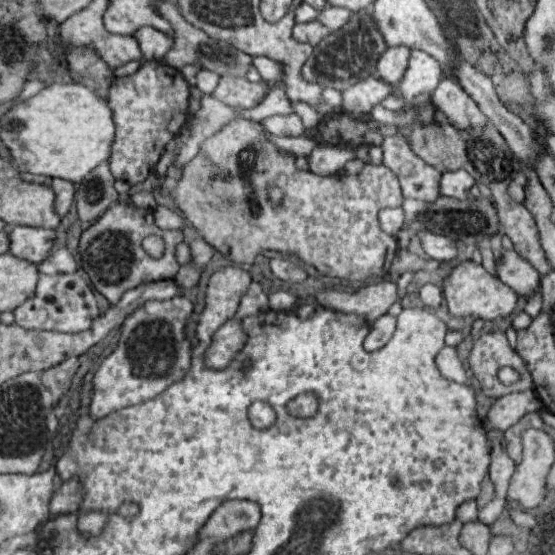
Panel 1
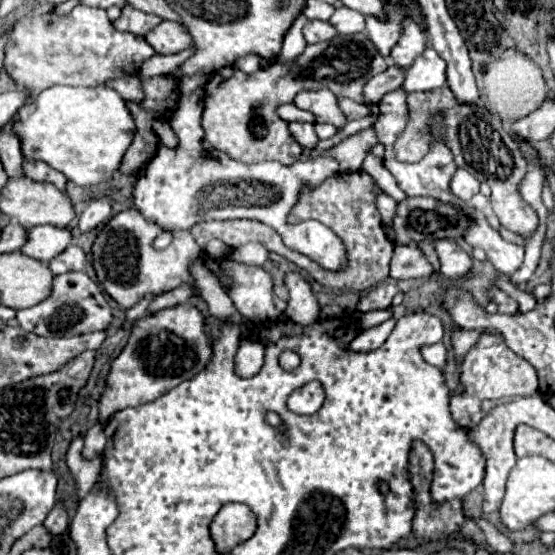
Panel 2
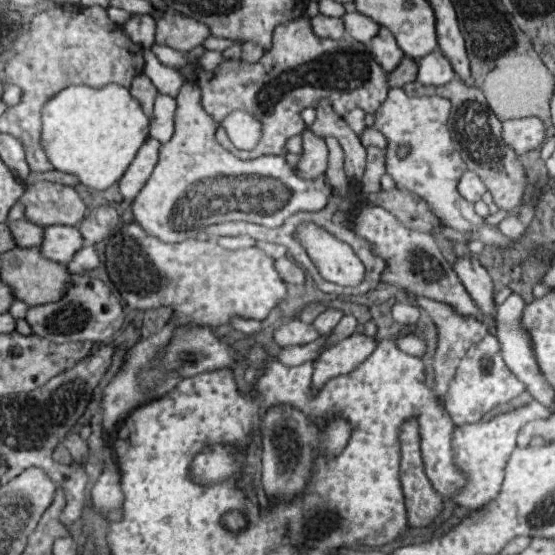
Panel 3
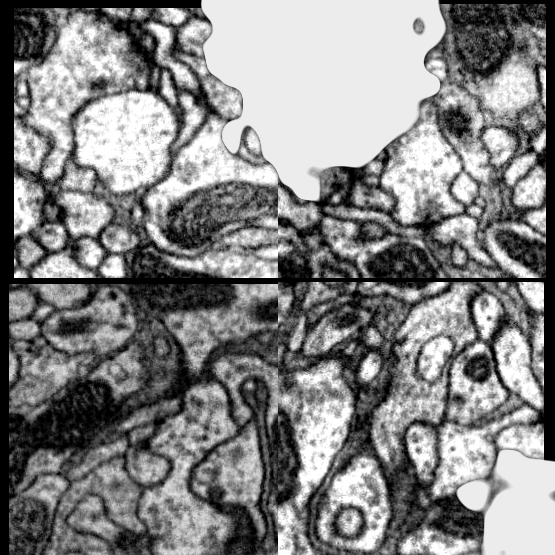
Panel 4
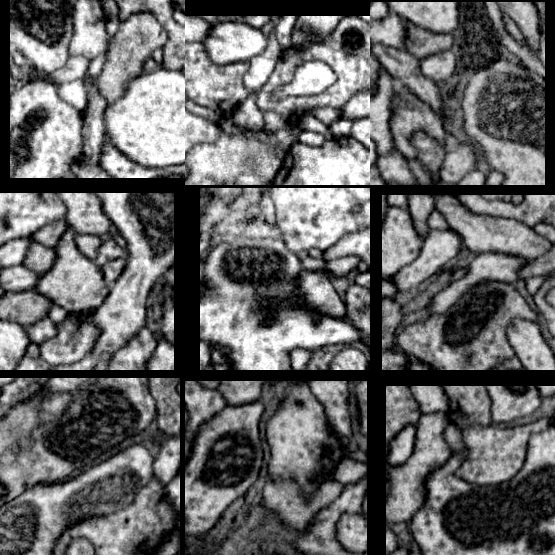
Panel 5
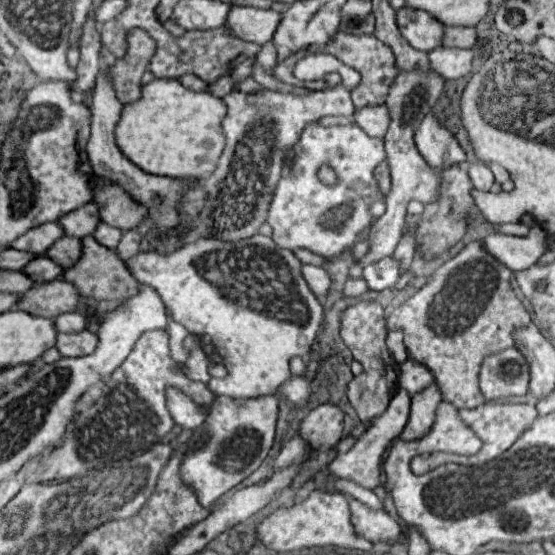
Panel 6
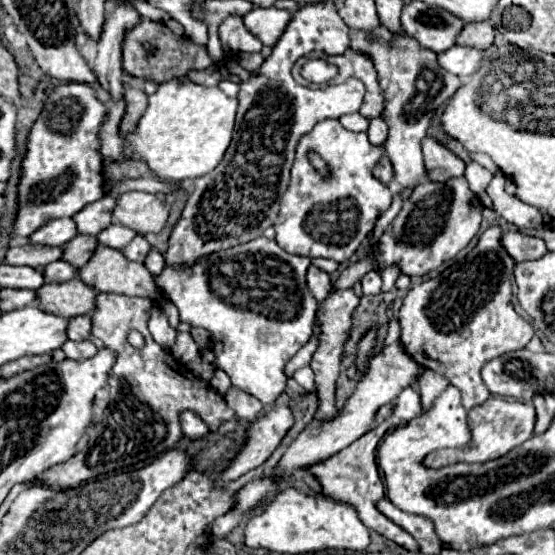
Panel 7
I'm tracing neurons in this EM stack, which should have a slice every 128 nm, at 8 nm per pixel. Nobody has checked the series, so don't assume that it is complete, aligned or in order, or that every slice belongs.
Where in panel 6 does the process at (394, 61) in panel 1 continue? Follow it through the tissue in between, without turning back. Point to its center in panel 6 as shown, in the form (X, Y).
(455, 0)

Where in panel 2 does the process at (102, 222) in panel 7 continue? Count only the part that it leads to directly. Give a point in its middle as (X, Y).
(12, 238)

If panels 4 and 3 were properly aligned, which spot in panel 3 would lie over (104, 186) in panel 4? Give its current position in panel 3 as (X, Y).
(91, 178)

